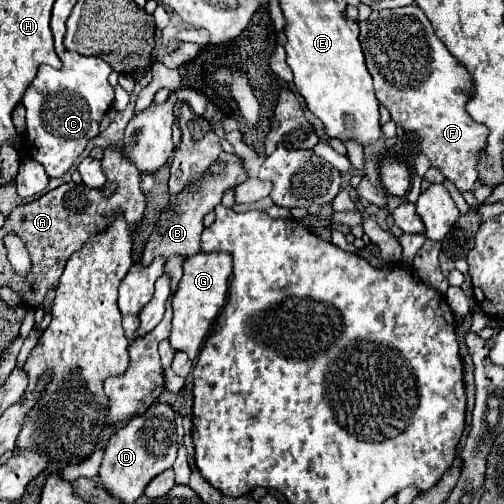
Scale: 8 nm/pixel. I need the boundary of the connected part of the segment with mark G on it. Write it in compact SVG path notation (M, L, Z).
M199 251L191 257L183 259L183 279L179 281L179 287L173 295L173 329L169 335L169 343L175 351L185 351L189 359L197 359L201 345L225 305L227 289L229 289L229 275L231 275L231 255L229 253L205 253Z

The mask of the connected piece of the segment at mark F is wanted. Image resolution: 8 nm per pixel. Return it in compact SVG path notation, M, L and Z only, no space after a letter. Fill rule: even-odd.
M417 5L373 11L371 21L361 21L359 27L359 41L373 77L377 101L387 107L393 121L419 137L417 151L425 153L445 179L455 183L459 191L473 191L477 159L487 145L489 129L475 123L465 111L473 95L469 71L437 39L429 19Z

